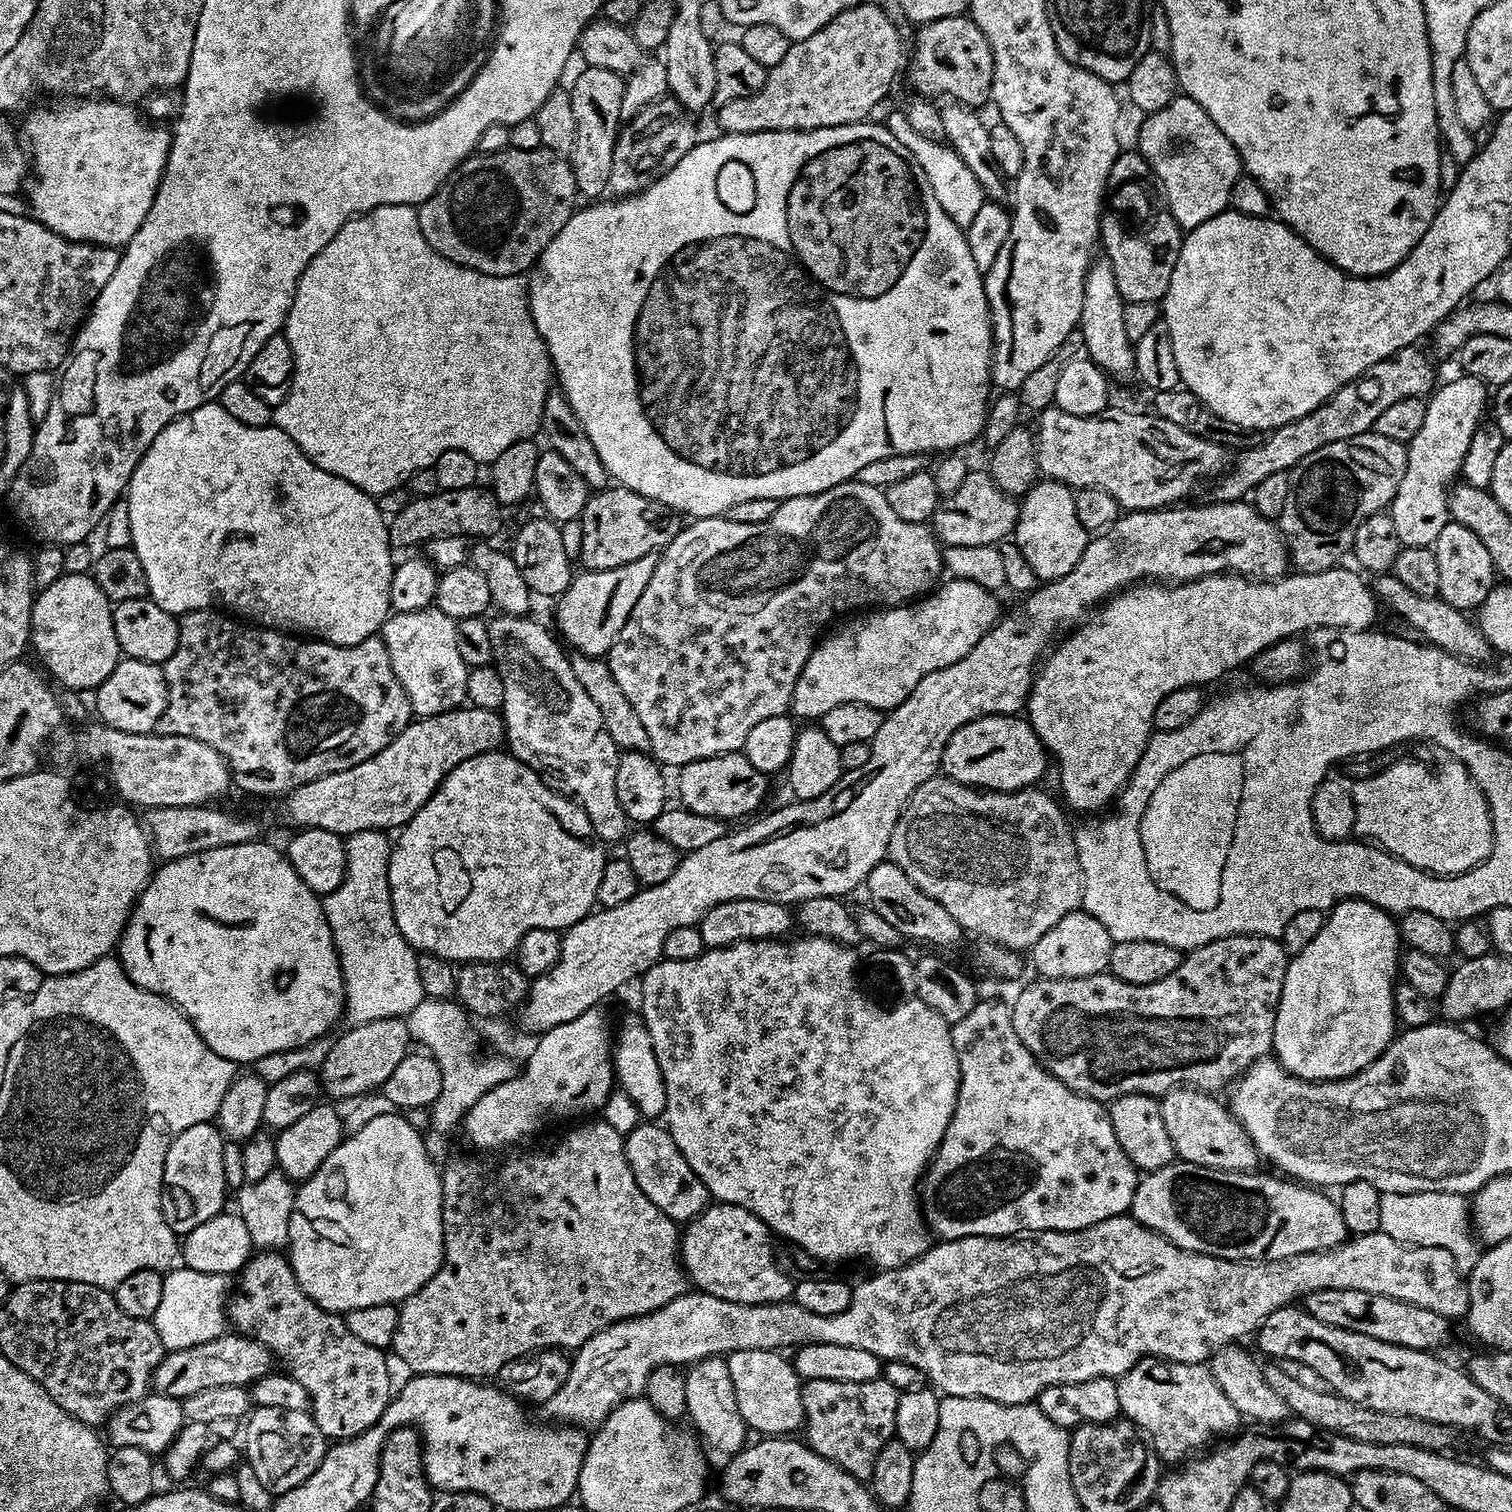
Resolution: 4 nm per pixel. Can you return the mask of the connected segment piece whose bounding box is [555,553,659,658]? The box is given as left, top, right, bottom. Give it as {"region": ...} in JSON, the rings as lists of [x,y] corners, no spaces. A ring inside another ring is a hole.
{"region":[[[652,553],[643,555],[638,562],[628,562],[612,570],[584,570],[582,574],[573,575],[570,586],[555,601],[555,631],[562,637],[563,643],[569,649],[576,648],[572,650],[582,656],[607,657],[626,618],[630,618],[630,610],[634,610],[634,602],[638,602],[642,590],[646,590],[646,582],[650,582],[658,560],[659,555]]]}

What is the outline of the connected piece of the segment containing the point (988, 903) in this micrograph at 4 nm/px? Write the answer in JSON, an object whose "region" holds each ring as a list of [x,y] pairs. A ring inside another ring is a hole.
{"region":[[[937,774],[922,786],[918,786],[916,793],[908,799],[904,813],[898,818],[894,826],[894,834],[888,843],[888,856],[891,863],[897,864],[906,874],[906,878],[910,878],[914,886],[918,886],[918,890],[930,894],[934,902],[942,902],[942,906],[950,910],[950,914],[960,923],[965,933],[973,932],[974,935],[980,936],[976,938],[981,941],[1001,944],[1003,948],[1031,949],[1032,944],[1038,942],[1038,938],[1042,938],[1042,934],[1046,934],[1046,930],[1050,930],[1054,922],[1058,922],[1058,918],[1066,918],[1066,914],[1077,911],[1084,898],[1084,875],[1078,862],[1073,825],[1068,825],[1068,820],[1064,817],[1065,809],[1058,803],[1057,797],[1047,796],[1042,789],[1043,787],[1033,786],[1019,788],[1016,792],[990,792],[983,788],[971,788],[968,784],[959,784],[949,780],[943,774]]]}

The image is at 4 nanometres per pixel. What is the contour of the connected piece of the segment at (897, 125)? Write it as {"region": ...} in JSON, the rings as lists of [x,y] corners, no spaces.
{"region":[[[897,110],[890,115],[886,127],[890,134],[894,134],[894,138],[898,138],[898,142],[902,142],[902,146],[906,146],[906,150],[914,154],[914,158],[922,166],[930,182],[930,190],[934,190],[934,198],[938,198],[938,206],[942,206],[942,210],[950,214],[950,218],[959,228],[967,230],[970,222],[974,222],[978,209],[986,202],[982,186],[978,178],[974,178],[970,166],[966,166],[966,162],[962,162],[962,158],[958,158],[956,151],[949,148],[947,143],[930,142],[930,138],[922,138],[922,134],[917,134],[914,126],[906,122],[903,111]]]}

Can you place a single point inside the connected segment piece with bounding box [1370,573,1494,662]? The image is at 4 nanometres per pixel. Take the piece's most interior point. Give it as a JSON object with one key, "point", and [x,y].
{"point":[1444,626]}

